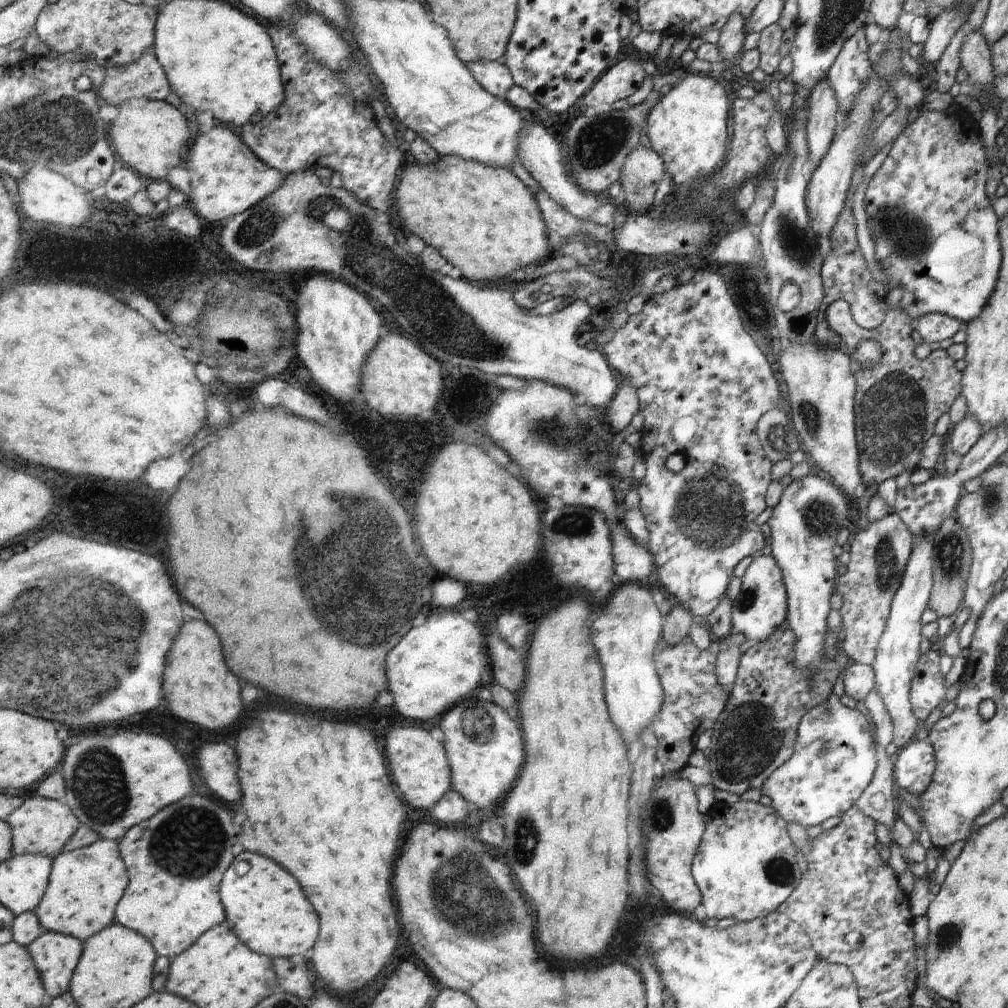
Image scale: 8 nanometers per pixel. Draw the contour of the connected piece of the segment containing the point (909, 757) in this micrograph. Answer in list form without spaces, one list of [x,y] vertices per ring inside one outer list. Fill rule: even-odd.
[[[913,740],[908,747],[899,750],[898,754],[893,772],[898,786],[910,794],[922,794],[932,782],[936,768],[932,746],[926,740]]]

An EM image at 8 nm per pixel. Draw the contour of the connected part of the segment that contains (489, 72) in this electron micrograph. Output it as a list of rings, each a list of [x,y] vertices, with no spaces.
[[[468,61],[466,63],[482,86],[492,94],[507,100],[507,92],[517,84],[514,75],[504,61]]]

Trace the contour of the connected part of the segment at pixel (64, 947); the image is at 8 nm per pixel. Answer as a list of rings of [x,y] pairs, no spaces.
[[[45,930],[44,934],[29,946],[29,949],[38,968],[41,969],[41,975],[44,978],[46,988],[49,990],[49,1001],[70,993],[74,975],[85,953],[85,943],[74,935]]]

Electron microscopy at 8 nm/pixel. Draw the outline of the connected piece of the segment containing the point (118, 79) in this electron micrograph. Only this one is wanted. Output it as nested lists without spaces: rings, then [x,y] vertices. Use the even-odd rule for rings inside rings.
[[[154,46],[147,53],[129,67],[112,67],[107,72],[106,80],[100,87],[104,102],[119,107],[122,102],[132,99],[150,99],[153,101],[165,101],[172,94],[173,84],[165,66],[160,62],[157,48]]]

